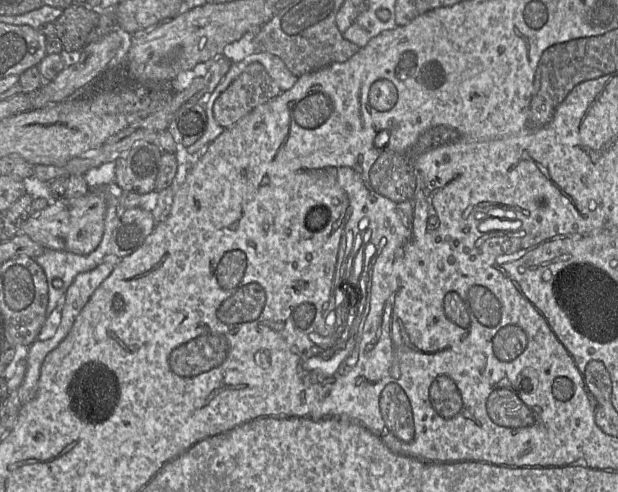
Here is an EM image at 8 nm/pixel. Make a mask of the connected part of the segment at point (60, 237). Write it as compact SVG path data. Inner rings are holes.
M90 190L86 195L76 198L57 198L39 215L30 216L21 225L20 233L26 234L45 249L87 255L101 242L106 211L107 204L101 190Z

